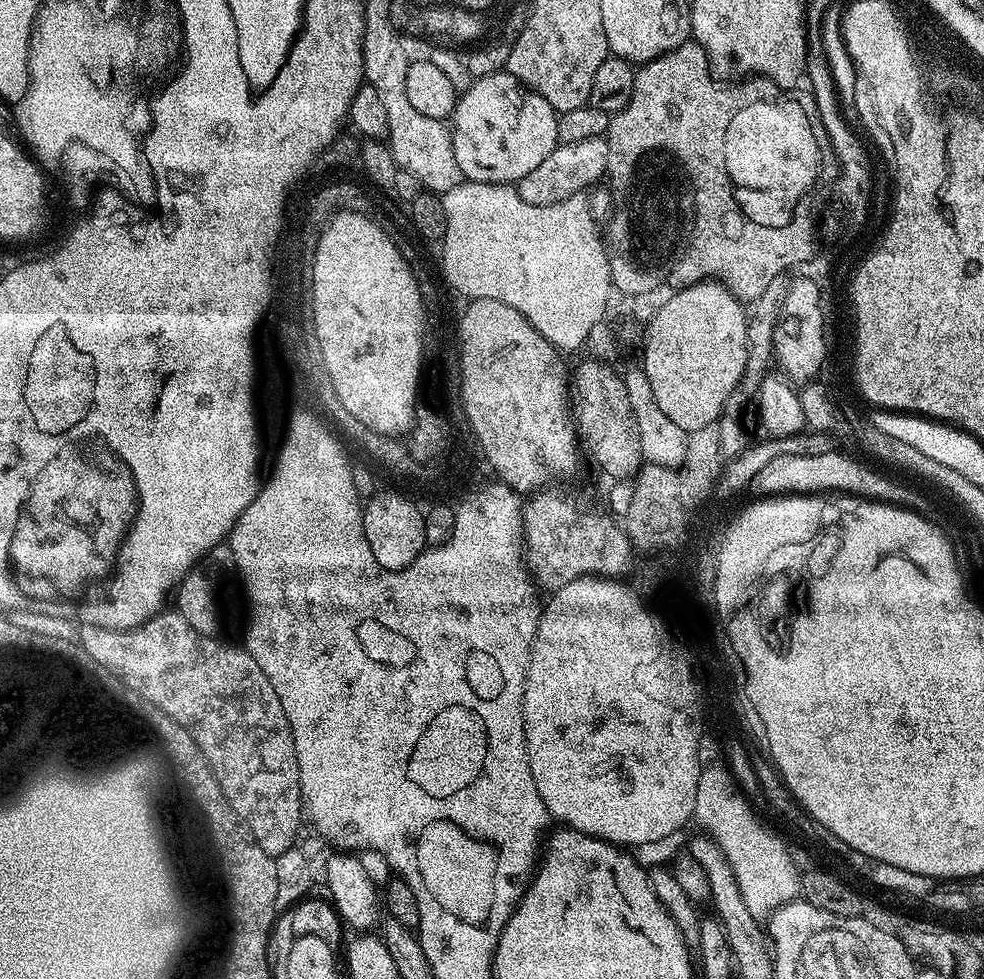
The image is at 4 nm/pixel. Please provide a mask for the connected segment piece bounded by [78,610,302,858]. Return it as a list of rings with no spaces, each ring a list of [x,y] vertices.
[[[161,611],[137,628],[81,627],[79,647],[98,667],[119,678],[130,691],[136,692],[192,735],[216,775],[226,802],[248,835],[266,850],[268,856],[278,857],[297,843],[300,820],[302,824],[298,758],[290,722],[286,722],[286,710],[282,710],[274,686],[270,686],[270,680],[262,674],[262,668],[249,652],[240,646],[219,644],[212,636],[201,636],[179,611],[168,611]]]

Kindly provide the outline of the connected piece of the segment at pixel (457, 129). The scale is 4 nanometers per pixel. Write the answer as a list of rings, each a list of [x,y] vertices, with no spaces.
[[[507,70],[489,76],[478,76],[471,86],[457,99],[456,110],[450,117],[454,158],[461,166],[463,179],[478,184],[515,185],[517,180],[526,178],[546,159],[546,154],[555,150],[558,143],[558,113],[537,92],[530,91],[514,79]]]

